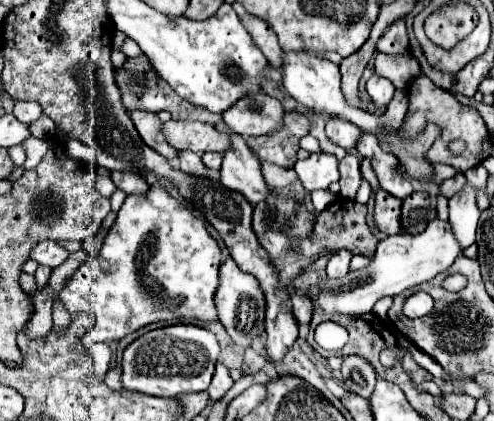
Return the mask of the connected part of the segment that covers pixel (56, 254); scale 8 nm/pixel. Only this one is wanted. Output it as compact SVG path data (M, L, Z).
M43 241L37 243L35 249L31 251L31 259L35 259L39 265L47 265L47 267L57 267L67 259L67 251L63 245L59 245L57 241Z

